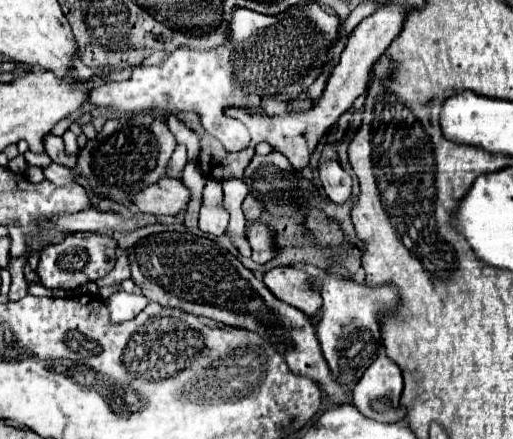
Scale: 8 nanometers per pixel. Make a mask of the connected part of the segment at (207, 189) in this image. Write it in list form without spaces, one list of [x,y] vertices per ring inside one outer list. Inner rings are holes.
[[[208,178],[202,192],[198,228],[210,236],[222,236],[228,228],[228,212],[222,204],[222,182]]]

